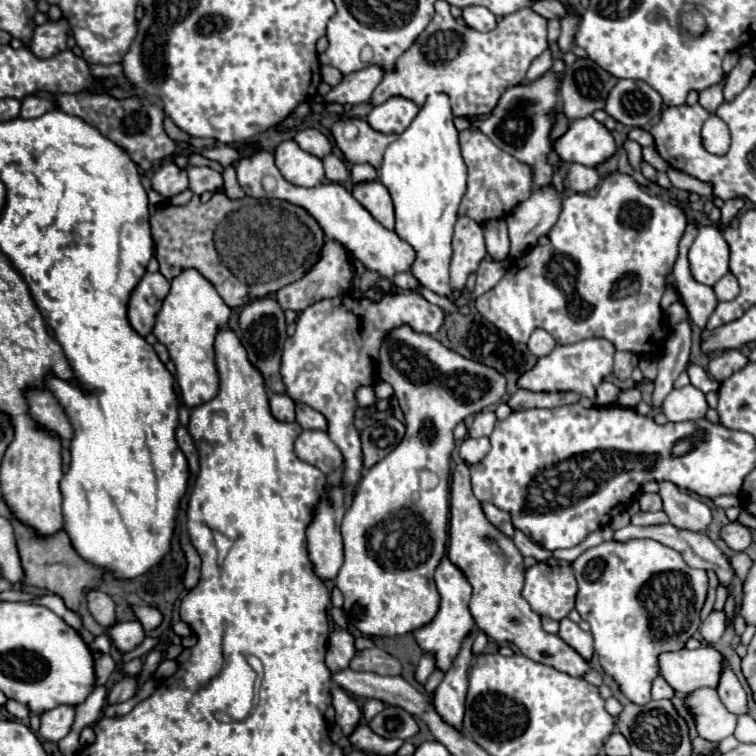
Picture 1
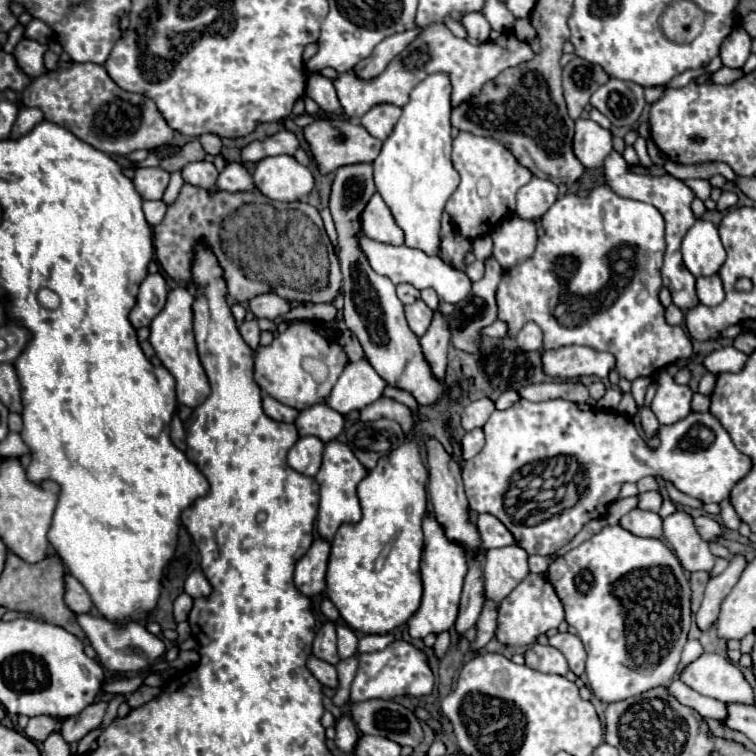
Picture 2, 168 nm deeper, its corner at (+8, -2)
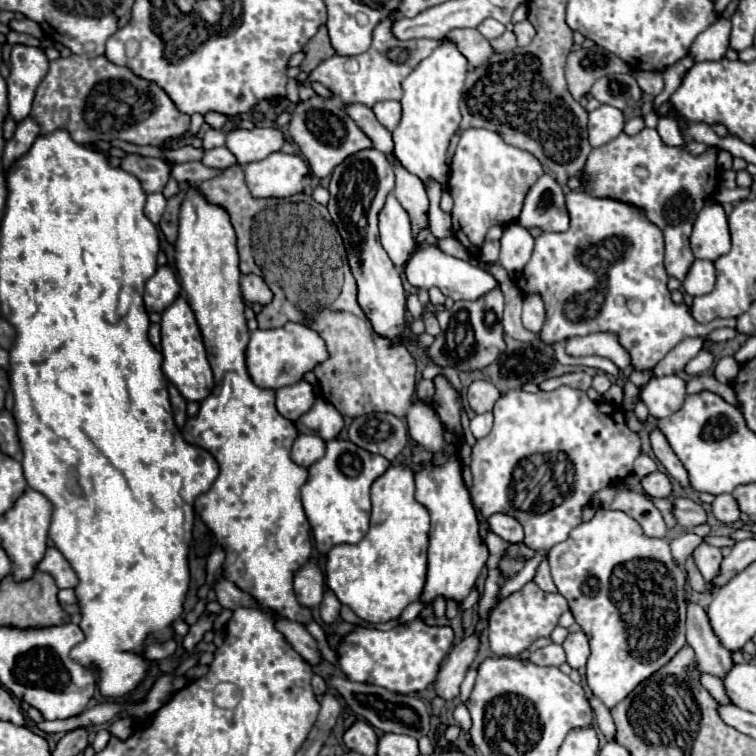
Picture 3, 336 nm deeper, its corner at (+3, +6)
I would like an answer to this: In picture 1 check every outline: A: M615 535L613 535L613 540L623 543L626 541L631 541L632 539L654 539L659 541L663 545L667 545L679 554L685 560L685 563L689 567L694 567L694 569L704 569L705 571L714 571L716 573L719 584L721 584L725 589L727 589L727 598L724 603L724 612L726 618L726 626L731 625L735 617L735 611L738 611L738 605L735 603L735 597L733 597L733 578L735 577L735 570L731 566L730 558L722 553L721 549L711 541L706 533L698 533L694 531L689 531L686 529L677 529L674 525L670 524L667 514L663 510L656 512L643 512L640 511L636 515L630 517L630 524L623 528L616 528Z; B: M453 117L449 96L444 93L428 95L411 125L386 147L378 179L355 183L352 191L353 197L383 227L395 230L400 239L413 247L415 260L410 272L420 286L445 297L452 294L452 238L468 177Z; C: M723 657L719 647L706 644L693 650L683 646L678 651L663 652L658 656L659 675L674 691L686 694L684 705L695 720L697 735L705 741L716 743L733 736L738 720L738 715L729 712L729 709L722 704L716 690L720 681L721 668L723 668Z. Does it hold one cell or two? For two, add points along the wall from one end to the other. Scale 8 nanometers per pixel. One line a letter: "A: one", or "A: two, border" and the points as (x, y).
A: two, border (630, 524), (650, 525), (669, 524)
B: two, border (378, 177), (378, 180), (390, 194), (393, 206), (394, 229)
C: two, border (715, 688), (697, 687), (686, 694)

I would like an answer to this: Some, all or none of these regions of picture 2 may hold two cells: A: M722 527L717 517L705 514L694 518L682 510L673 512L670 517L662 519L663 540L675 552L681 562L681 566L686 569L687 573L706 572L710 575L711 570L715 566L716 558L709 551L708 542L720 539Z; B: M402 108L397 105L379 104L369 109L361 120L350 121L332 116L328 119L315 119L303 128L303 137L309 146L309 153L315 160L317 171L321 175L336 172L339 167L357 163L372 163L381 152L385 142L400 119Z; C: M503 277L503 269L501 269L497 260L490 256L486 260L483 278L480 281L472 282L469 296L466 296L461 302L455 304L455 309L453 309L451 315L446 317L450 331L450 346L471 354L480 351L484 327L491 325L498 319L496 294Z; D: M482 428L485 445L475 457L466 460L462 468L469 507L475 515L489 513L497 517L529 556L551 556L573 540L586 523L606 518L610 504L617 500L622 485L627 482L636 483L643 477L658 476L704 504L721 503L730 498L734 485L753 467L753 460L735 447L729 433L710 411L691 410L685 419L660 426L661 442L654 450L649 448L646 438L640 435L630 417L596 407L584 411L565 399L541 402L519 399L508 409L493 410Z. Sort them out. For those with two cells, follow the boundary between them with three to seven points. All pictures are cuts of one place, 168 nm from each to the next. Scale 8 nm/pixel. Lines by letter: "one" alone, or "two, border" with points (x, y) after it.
A: two, border (693, 517), (694, 528), (707, 542)
B: two, border (359, 121), (362, 126), (381, 142)
C: one
D: one

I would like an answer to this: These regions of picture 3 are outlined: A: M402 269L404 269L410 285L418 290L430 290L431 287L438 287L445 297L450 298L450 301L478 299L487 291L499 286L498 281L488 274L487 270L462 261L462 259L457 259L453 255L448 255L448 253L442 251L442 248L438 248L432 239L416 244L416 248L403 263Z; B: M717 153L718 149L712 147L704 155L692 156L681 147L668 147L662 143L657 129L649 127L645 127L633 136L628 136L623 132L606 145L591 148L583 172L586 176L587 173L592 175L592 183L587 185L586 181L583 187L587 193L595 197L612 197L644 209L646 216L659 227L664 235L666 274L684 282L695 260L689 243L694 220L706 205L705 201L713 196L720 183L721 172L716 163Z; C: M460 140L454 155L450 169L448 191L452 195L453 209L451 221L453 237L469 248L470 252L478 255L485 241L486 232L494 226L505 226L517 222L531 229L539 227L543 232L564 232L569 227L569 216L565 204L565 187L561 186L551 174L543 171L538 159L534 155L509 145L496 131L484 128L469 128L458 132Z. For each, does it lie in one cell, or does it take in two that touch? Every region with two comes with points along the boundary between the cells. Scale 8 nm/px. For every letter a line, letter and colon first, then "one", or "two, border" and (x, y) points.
A: one
B: one
C: two, border (545, 172), (526, 192), (517, 221)

